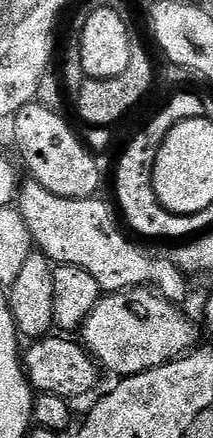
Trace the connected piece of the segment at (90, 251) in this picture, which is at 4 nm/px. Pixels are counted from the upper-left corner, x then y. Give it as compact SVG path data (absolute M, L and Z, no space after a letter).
M29 178L21 185L19 207L33 235L34 245L47 255L54 265L70 264L89 272L91 278L95 278L95 282L101 287L102 293L110 294L130 288L152 286L166 299L174 302L183 301L181 299L188 294L189 284L185 281L184 274L171 261L156 260L155 257L148 256L139 245L132 244L114 209L109 209L101 198L59 198L59 194L43 190L39 182Z

